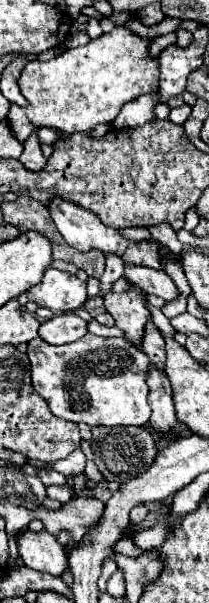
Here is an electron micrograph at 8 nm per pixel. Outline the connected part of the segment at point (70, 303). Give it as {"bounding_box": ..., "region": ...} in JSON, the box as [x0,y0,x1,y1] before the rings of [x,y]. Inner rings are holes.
{"bounding_box":[27,269,87,313],"region":[[[47,269],[41,283],[27,291],[27,297],[39,307],[47,307],[55,313],[67,313],[83,307],[87,291],[85,283],[75,275],[63,273],[59,269]]]}

